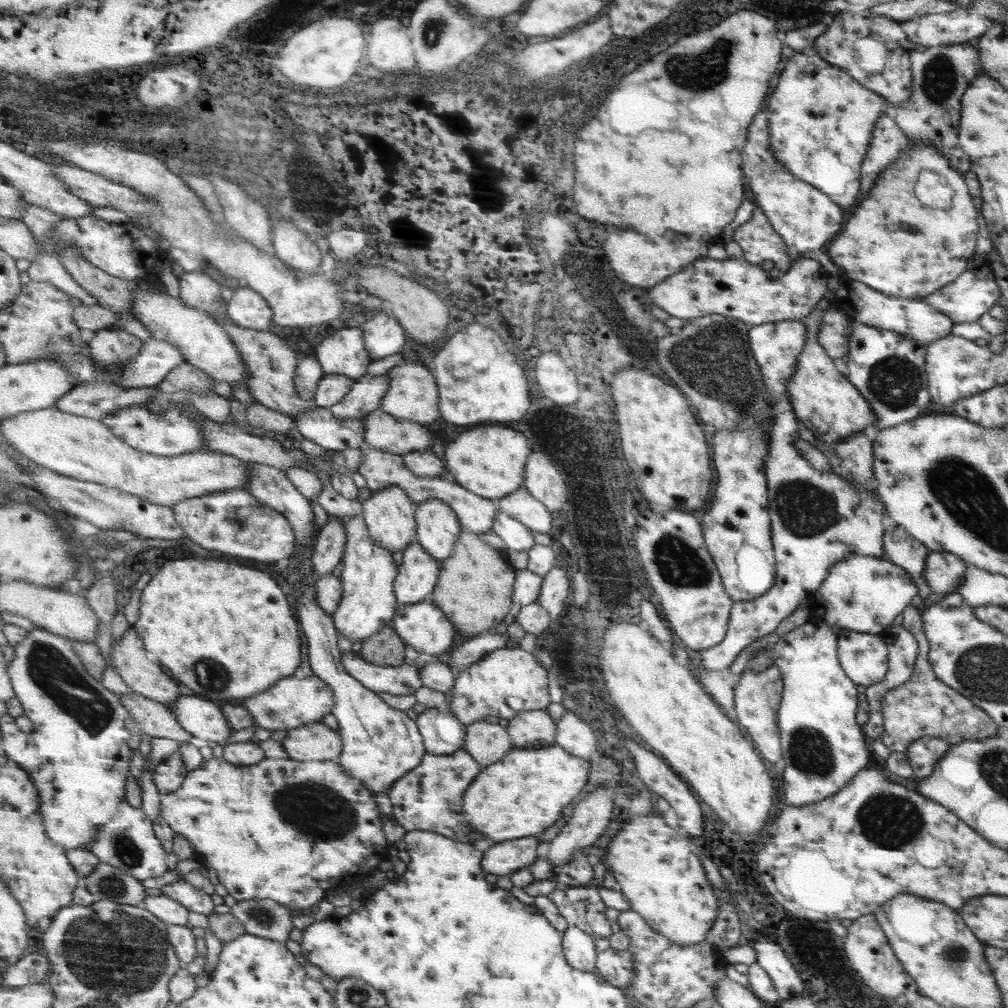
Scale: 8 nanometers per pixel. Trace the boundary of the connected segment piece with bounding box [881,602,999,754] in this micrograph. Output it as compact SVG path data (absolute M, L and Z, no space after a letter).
M909 604L903 614L901 614L901 626L913 634L917 640L917 660L915 668L909 676L909 680L903 684L903 688L893 688L885 694L881 702L881 712L883 712L883 732L881 732L881 742L889 752L901 752L907 754L907 748L911 742L923 740L923 738L935 738L943 740L951 746L957 746L961 742L979 742L985 738L995 738L999 736L999 726L991 720L987 712L983 712L977 704L973 704L969 698L941 682L929 668L927 664L927 652L929 644L923 634L921 626L921 608L919 604Z

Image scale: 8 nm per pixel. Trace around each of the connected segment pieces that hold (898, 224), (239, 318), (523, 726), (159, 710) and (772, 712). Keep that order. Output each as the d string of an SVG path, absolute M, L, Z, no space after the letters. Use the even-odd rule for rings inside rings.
M923 140L909 142L909 146L879 174L869 194L859 198L843 230L827 244L825 254L833 264L843 268L841 274L845 278L863 282L881 294L917 302L921 296L951 284L967 270L977 242L975 216L977 210L973 196L967 192L965 174L957 172L947 162L941 148ZM917 170L931 172L927 174L929 188L937 190L939 182L945 184L945 192L937 192L937 202L945 202L943 208L923 204L913 196Z
M237 288L229 292L229 316L247 328L253 330L271 330L275 328L275 312L269 302L253 288Z
M521 710L517 718L509 720L507 730L513 736L517 750L543 750L557 744L559 726L547 710Z
M113 692L133 714L133 720L143 728L143 732L153 738L171 738L181 742L191 740L191 732L185 730L173 710L161 702L155 702L139 692Z
M769 662L761 672L745 668L739 674L739 682L733 688L733 692L735 692L733 696L735 716L737 716L739 728L747 734L755 752L763 760L769 760L771 764L775 764L783 756L781 742L779 742L779 728L777 728L777 710L779 710L779 702L783 696L783 678L779 674L779 668L773 662Z

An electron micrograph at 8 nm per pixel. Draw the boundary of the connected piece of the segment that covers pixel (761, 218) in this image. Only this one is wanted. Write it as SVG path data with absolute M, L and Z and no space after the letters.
M757 204L751 218L733 232L733 240L741 246L743 260L753 266L761 266L761 262L765 260L773 262L775 268L779 268L781 272L791 266L783 240L771 228L767 216Z

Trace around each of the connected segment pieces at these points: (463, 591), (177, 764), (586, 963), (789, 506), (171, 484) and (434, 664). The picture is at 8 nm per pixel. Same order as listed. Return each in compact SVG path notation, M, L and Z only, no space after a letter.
M463 534L457 542L453 558L441 562L441 582L437 584L433 604L445 610L453 620L459 636L477 638L487 634L489 628L503 624L511 610L517 586L517 568L509 564L503 552L497 552L481 542L479 534Z
M177 750L169 758L165 758L161 764L155 766L153 784L157 786L161 796L167 796L171 792L177 792L185 784L185 778L189 776L189 772L191 770L187 768L187 764L183 760L181 750Z
M567 926L567 930L563 930L563 952L569 966L577 970L591 972L593 964L597 964L593 938L575 926Z
M779 402L771 426L765 464L765 478L769 482L769 524L777 574L773 586L763 596L733 602L725 638L717 646L699 652L701 666L705 670L721 672L729 668L747 644L775 632L775 628L801 604L811 604L811 598L821 588L829 568L851 556L879 558L901 566L919 590L917 602L927 600L933 594L929 590L929 582L925 582L925 558L929 558L929 552L901 528L893 528L893 522L887 516L881 518L883 504L867 492L837 478L835 474L813 470L799 456L799 450L795 448L797 440L799 418L789 402Z
M59 408L29 410L13 418L5 418L1 420L1 434L5 436L7 444L25 454L31 462L37 462L57 474L83 482L121 488L125 492L171 508L175 508L185 498L197 498L221 490L245 490L253 482L253 464L237 456L211 450L175 458L153 456L139 452L125 440L117 438L117 434L113 434L105 422L99 422L95 418L81 418Z
M421 658L419 660L419 678L425 682L423 688L431 688L437 692L451 692L457 686L457 674L451 670L449 664L439 660Z

